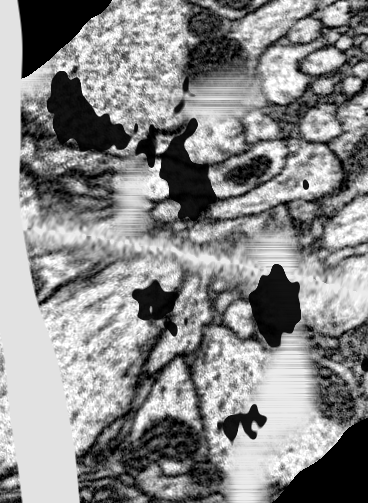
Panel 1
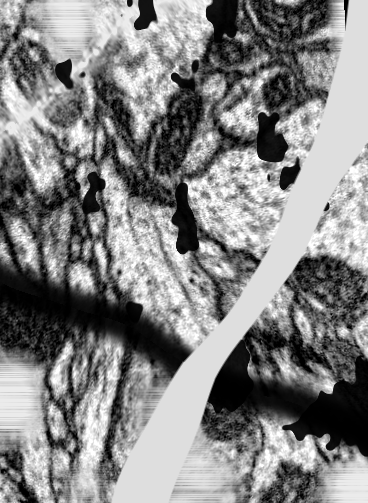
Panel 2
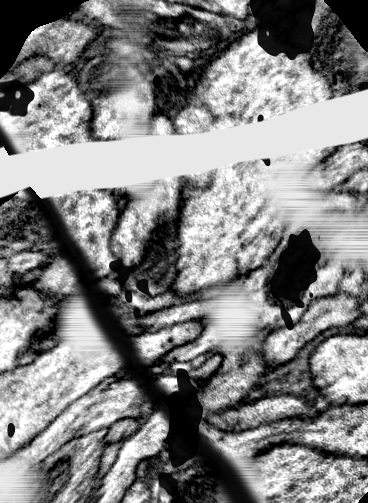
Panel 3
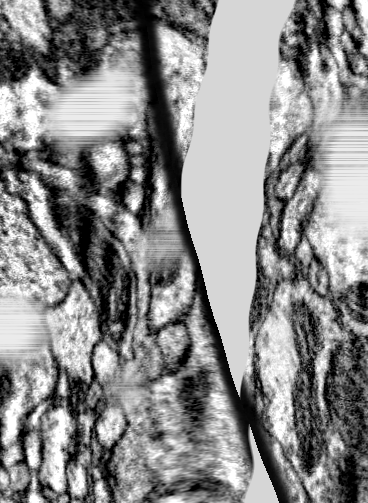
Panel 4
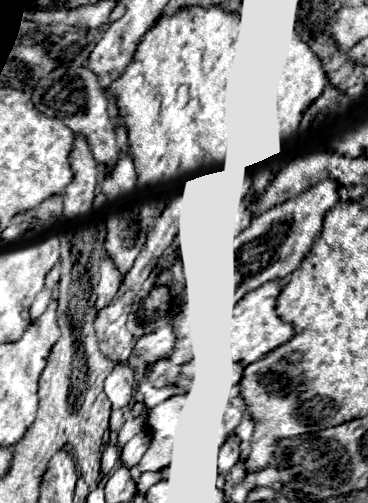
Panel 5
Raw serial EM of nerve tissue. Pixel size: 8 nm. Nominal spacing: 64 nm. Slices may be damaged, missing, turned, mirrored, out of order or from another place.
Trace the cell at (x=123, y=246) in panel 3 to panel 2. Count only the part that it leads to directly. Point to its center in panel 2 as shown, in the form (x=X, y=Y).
(x=190, y=138)

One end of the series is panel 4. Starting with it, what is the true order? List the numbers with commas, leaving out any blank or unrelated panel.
4, 5, 1, 3, 2

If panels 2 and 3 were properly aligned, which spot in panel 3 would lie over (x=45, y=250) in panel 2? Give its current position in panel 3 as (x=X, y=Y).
(x=215, y=400)

